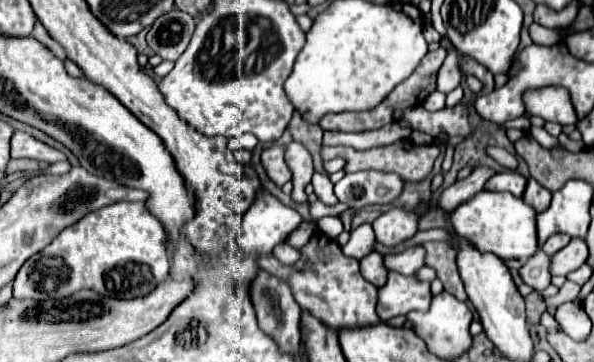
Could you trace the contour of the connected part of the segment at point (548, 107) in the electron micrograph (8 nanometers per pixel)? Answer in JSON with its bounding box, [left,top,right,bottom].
[525,87,575,125]

